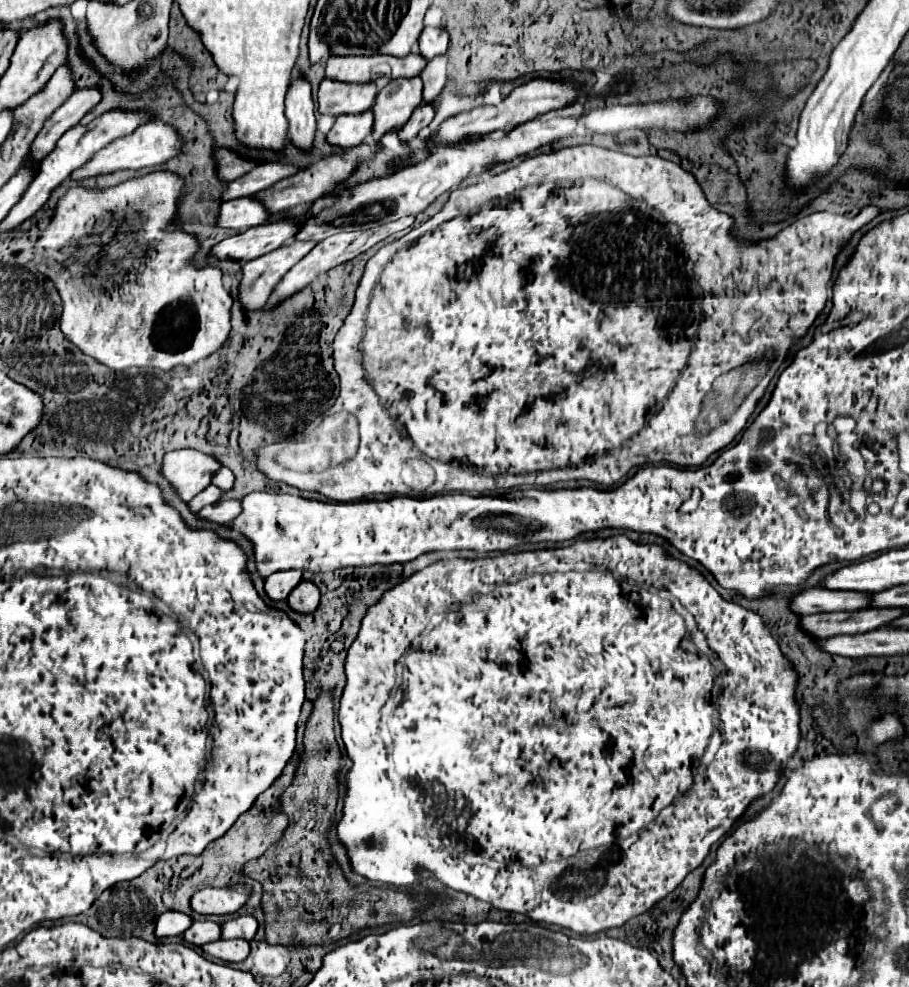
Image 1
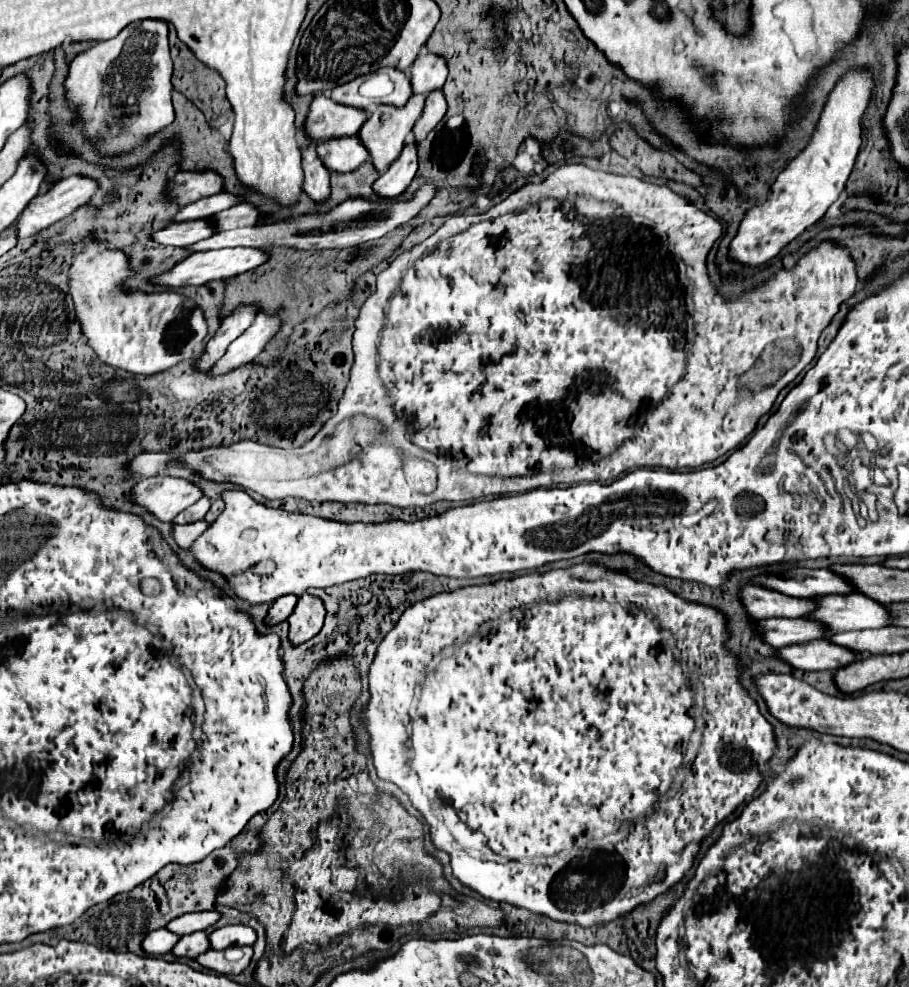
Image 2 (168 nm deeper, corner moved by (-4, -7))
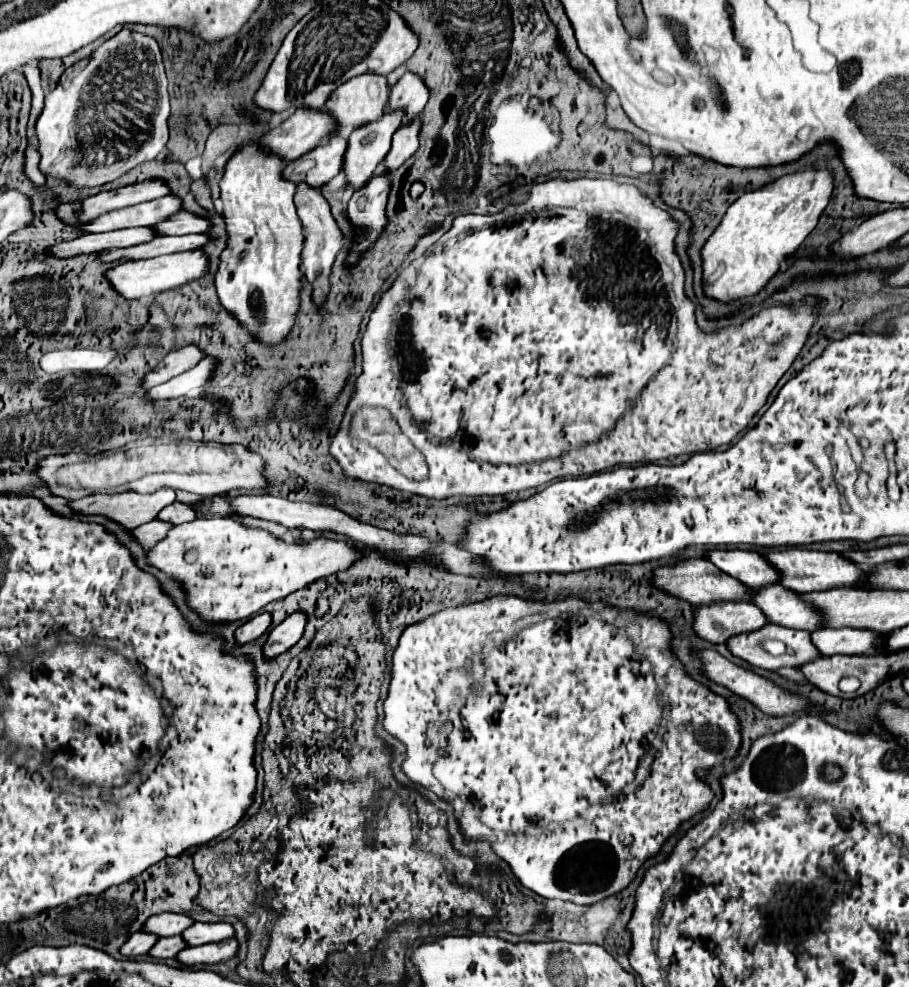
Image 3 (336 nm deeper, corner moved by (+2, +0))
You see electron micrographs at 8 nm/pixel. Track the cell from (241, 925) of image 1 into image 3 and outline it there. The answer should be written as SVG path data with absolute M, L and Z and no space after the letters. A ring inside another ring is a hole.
M193 923L185 933L185 941L189 945L205 945L205 943L217 943L223 939L229 939L235 935L235 929L231 923Z

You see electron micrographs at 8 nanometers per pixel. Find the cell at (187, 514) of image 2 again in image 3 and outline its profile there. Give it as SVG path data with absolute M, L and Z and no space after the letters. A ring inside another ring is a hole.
M171 503L169 507L165 507L161 513L159 513L159 519L163 521L169 521L173 525L179 525L179 523L187 523L187 521L193 521L197 519L197 509L193 505L187 505L187 503Z

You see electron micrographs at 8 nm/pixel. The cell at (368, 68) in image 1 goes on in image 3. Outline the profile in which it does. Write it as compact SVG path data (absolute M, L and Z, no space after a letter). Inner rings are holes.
M363 73L339 85L327 99L325 109L337 119L341 131L351 131L385 113L389 105L389 83L383 75Z

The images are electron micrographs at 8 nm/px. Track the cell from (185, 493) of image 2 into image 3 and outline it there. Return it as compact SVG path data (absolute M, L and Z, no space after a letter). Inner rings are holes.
M163 487L155 493L137 493L137 491L123 491L123 493L93 493L83 499L71 501L69 505L77 513L85 515L105 515L127 529L135 529L143 523L153 521L163 507L175 501L175 491Z

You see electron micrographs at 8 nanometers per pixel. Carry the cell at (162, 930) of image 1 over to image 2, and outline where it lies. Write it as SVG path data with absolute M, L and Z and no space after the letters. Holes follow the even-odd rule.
M159 928L159 930L155 930L155 932L151 932L151 934L145 936L145 940L143 940L143 950L145 950L147 954L161 956L161 954L167 954L167 952L175 946L177 940L179 940L177 934L169 932L167 928Z

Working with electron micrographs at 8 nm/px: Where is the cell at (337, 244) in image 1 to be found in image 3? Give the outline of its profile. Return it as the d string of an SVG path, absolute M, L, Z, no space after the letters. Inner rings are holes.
M205 357L203 361L199 361L193 369L177 375L175 379L169 379L163 385L157 385L153 389L149 389L149 397L153 399L173 399L173 397L185 397L185 395L193 395L197 393L203 385L209 383L209 379L213 377L213 371L217 369L217 359L209 359Z

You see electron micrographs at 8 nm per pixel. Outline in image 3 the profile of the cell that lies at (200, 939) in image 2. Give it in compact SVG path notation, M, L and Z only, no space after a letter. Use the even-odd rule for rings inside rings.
M173 935L173 937L163 937L157 941L157 945L149 951L153 957L157 959L167 959L167 957L175 957L181 949L185 949L187 943L181 935Z

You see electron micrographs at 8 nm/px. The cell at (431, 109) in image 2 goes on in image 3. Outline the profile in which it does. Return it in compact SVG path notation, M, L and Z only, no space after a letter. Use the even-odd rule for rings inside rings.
M415 117L407 125L399 127L393 135L393 145L389 155L385 157L385 171L393 173L397 167L401 167L419 147L419 129L421 129L423 117Z

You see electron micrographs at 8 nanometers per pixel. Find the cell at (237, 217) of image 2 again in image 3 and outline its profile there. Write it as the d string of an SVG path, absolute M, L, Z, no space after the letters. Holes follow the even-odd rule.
M181 211L169 217L165 223L157 225L159 235L185 235L185 233L203 233L211 227L213 223L207 217L201 217L191 211Z

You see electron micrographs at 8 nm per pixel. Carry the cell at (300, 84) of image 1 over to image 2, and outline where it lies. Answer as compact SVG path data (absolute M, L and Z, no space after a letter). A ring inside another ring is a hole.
M315 158L313 162L303 166L305 170L305 182L303 182L303 190L307 192L307 196L315 202L315 204L323 204L329 200L329 170L323 166L323 162L319 158Z

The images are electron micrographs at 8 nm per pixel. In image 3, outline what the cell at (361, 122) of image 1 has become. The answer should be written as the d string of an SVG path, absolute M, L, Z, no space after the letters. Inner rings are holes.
M333 135L327 143L317 145L309 153L295 161L289 161L283 175L289 181L309 181L309 185L329 183L345 165L347 141L341 135Z

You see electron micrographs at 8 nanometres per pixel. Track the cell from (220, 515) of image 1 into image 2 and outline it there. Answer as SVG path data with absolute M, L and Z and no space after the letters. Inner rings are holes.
M205 520L197 522L197 524L191 524L191 526L175 526L175 524L173 524L173 540L177 542L179 548L189 548L189 546L193 544L195 536L203 534L207 526L209 526L209 524L207 524Z

